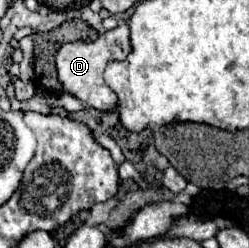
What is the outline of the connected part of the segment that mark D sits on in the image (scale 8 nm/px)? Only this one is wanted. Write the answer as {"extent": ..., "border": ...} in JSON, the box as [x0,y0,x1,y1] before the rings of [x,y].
{"extent":[55,24,129,110],"border":[[[121,24],[105,34],[101,34],[93,42],[67,42],[61,44],[55,52],[55,66],[57,66],[57,80],[65,92],[77,96],[83,104],[89,104],[97,110],[115,110],[117,94],[105,84],[103,70],[109,60],[123,60],[129,54],[129,26]]]}

